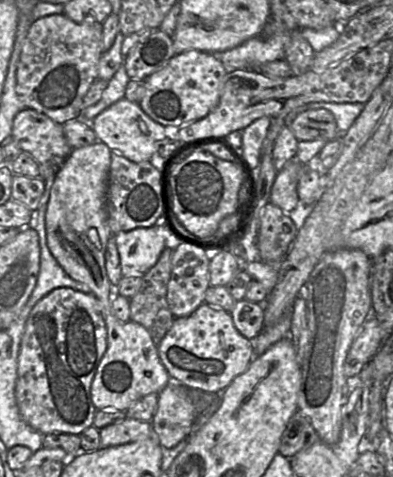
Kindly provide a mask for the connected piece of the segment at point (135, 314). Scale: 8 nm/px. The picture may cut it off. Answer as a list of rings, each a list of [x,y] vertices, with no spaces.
[[[165,247],[159,259],[143,276],[139,290],[130,300],[130,320],[141,324],[158,346],[175,317],[167,300],[167,285],[174,250]]]

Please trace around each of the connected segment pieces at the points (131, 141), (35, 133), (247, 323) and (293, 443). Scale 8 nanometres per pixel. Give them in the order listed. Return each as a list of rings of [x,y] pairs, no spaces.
[[[122,98],[98,114],[91,122],[98,141],[106,144],[111,151],[136,163],[149,161],[166,138],[165,126],[150,118],[139,104]]]
[[[29,108],[15,116],[10,140],[35,159],[43,180],[56,175],[72,150],[61,124]]]
[[[242,299],[235,302],[230,314],[236,329],[247,339],[255,338],[264,326],[263,304]]]
[[[298,409],[283,432],[278,453],[291,458],[319,440],[310,420]]]

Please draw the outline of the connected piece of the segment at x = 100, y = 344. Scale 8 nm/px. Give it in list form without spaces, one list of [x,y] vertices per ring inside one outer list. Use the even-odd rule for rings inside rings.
[[[59,287],[42,297],[26,320],[18,354],[15,396],[22,419],[42,434],[63,432],[79,435],[92,426],[97,408],[91,400],[91,384],[106,348],[105,321],[92,293]]]

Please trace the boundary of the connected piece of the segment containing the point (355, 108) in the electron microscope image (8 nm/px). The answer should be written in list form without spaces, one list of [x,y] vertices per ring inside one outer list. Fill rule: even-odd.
[[[313,102],[300,106],[291,111],[285,118],[285,125],[291,129],[293,120],[297,115],[309,109],[326,109],[331,112],[337,124],[337,138],[349,129],[355,119],[363,110],[363,103],[332,103],[332,102]]]

